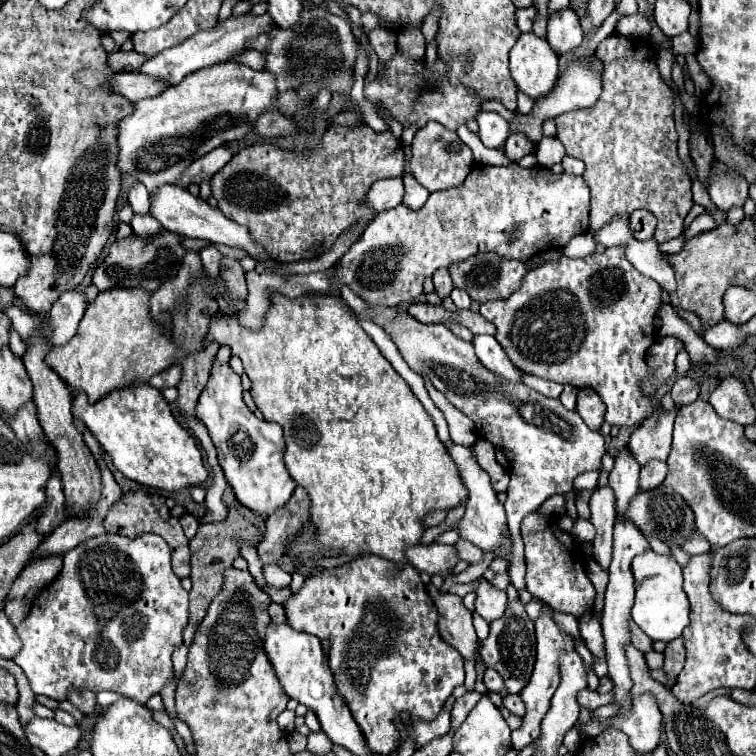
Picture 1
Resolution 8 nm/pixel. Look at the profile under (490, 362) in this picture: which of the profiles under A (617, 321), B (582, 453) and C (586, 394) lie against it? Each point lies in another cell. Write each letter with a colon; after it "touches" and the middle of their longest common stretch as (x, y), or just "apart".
A: touches (506, 353)
B: touches (490, 369)
C: apart

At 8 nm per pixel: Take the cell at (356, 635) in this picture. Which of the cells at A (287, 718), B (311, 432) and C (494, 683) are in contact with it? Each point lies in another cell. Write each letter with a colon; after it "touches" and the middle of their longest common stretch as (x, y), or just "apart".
A: apart
B: touches (381, 557)
C: apart

